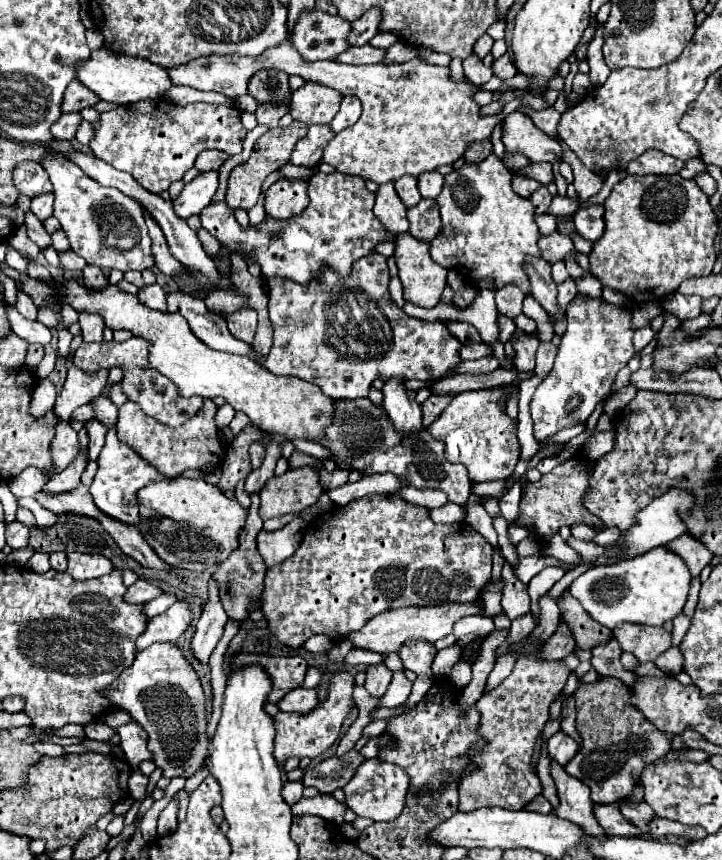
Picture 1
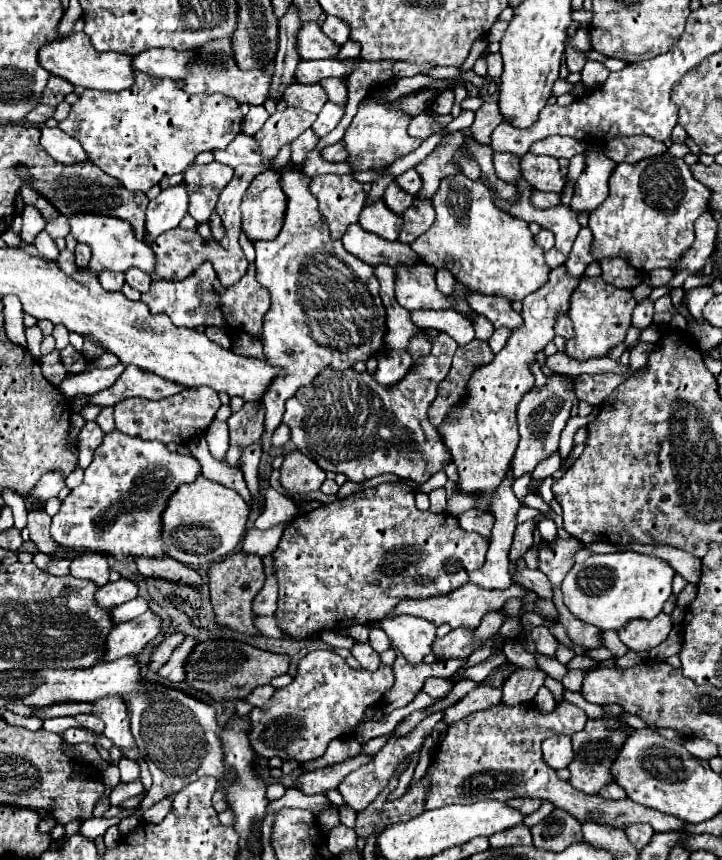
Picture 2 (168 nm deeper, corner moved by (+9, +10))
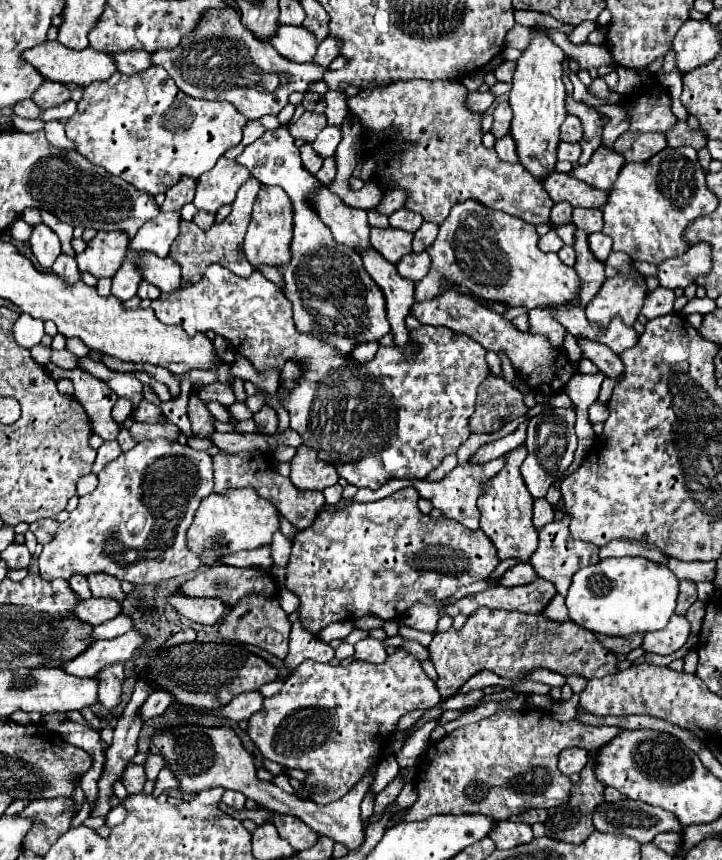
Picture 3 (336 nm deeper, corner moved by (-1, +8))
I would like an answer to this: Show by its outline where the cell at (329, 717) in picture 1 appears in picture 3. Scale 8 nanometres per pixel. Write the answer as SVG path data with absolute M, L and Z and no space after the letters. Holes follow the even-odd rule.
M398 649L382 665L366 661L330 665L308 659L302 665L298 665L294 673L284 681L282 691L266 699L264 709L260 709L248 719L248 735L266 759L290 769L306 771L308 777L304 785L314 787L312 801L326 805L346 795L352 789L352 785L362 779L362 775L372 765L378 749L388 741L388 735L394 731L396 721L404 713L414 709L430 709L440 699L442 697L434 681L422 671L420 663L404 649Z

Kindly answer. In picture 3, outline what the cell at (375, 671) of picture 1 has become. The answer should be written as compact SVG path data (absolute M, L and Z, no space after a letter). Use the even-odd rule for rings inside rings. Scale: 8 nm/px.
M364 639L360 643L354 645L356 653L354 653L354 659L360 659L360 661L370 661L370 663L384 663L386 661L386 649L382 645L382 641L378 639Z

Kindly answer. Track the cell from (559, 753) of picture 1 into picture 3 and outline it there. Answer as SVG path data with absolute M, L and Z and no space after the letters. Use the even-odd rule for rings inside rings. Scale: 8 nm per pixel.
M570 747L570 749L564 749L560 753L560 761L558 761L558 769L564 773L564 775L572 775L572 773L580 773L586 763L588 763L588 751L586 749L578 749L578 747Z

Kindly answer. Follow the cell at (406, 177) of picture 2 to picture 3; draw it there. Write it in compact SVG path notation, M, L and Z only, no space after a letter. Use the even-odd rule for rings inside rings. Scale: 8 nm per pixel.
M402 187L400 189L392 189L392 191L384 193L384 197L382 197L380 205L378 205L378 211L390 215L390 213L394 213L394 211L398 211L398 209L404 207L406 197L408 197L406 189L402 189Z

